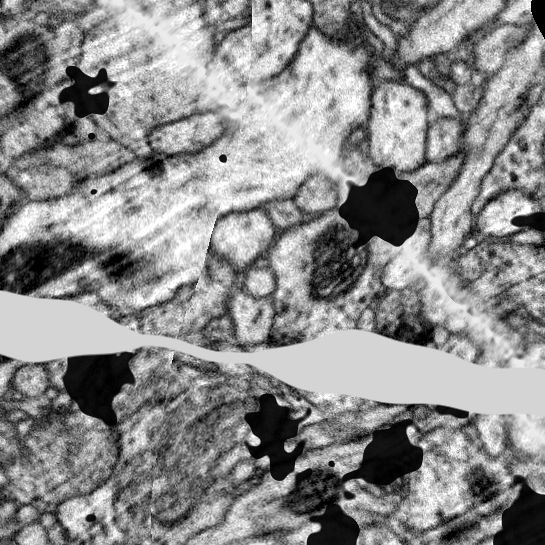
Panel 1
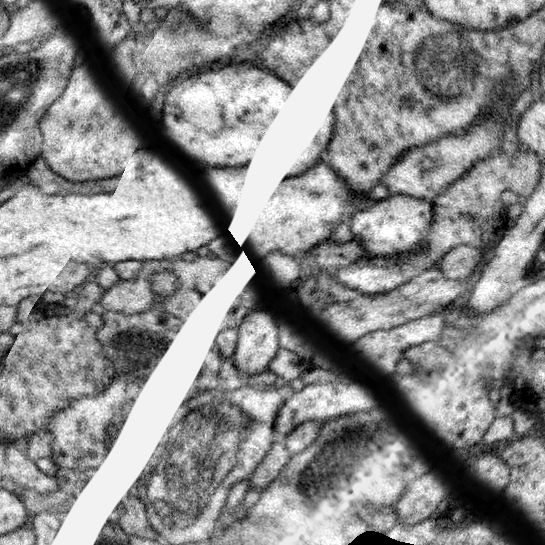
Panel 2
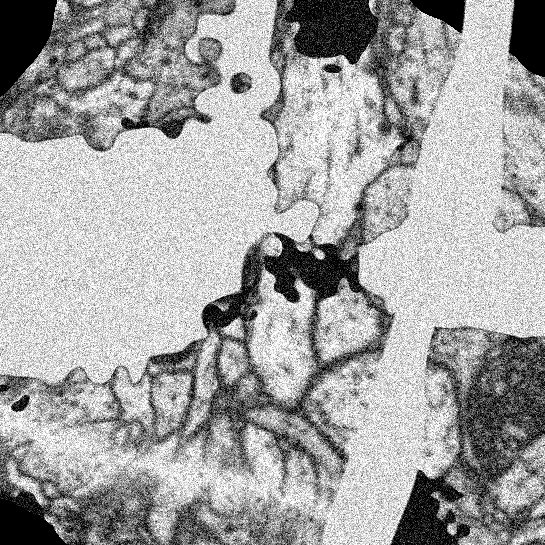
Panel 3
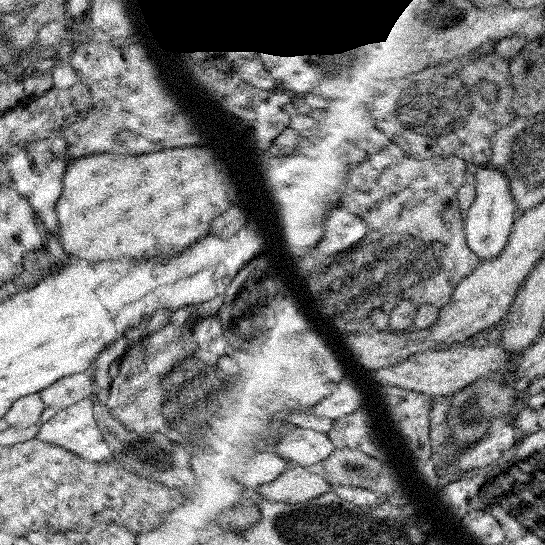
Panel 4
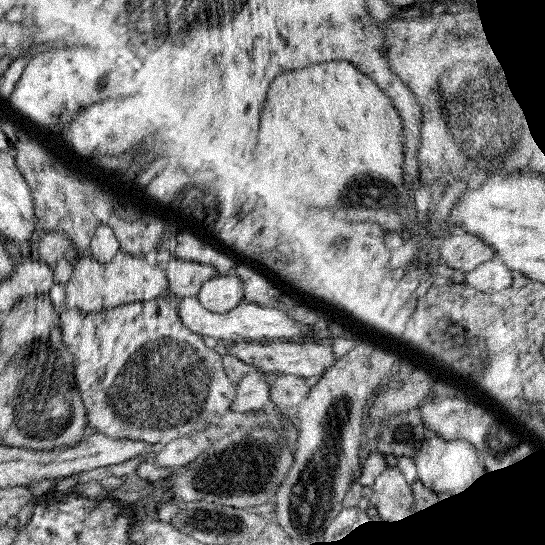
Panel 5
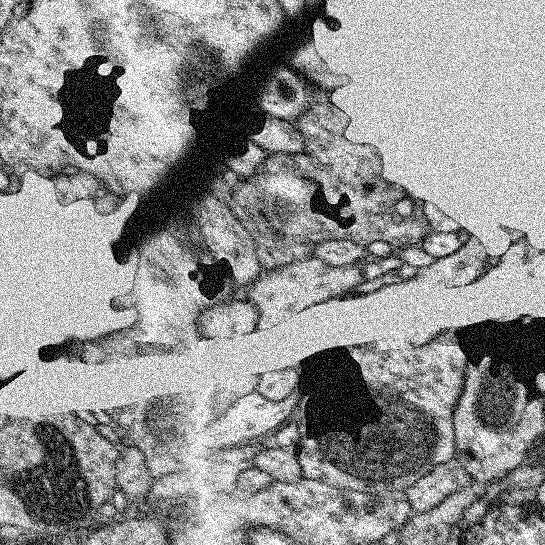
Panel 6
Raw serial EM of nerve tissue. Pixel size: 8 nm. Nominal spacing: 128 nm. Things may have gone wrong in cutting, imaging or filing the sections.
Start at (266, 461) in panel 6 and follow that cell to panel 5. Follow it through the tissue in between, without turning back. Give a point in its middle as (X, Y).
(249, 393)

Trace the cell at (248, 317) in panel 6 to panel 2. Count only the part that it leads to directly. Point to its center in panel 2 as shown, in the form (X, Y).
(354, 316)

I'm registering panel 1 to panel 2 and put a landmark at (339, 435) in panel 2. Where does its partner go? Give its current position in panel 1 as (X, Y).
(336, 442)

